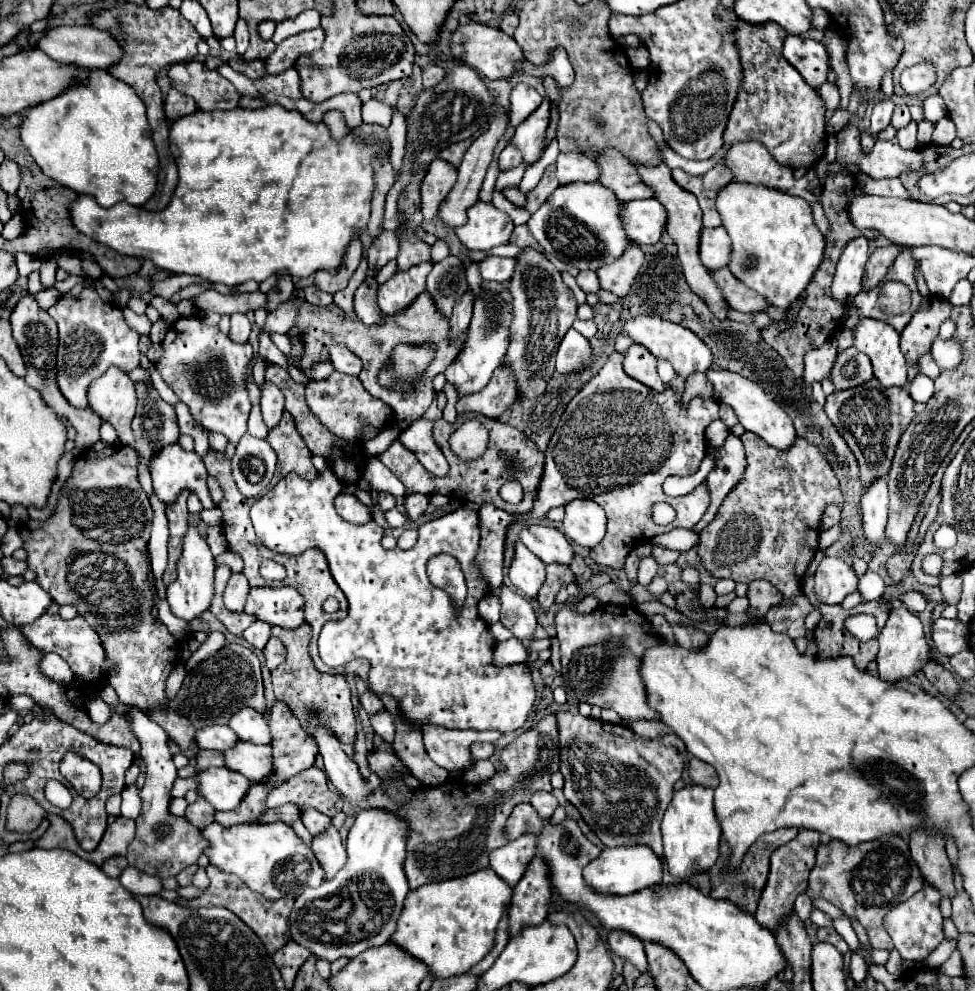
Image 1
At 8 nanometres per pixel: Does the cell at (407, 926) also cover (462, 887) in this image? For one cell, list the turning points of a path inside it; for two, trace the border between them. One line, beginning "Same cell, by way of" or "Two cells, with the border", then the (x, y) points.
Same cell, by way of (436, 911)

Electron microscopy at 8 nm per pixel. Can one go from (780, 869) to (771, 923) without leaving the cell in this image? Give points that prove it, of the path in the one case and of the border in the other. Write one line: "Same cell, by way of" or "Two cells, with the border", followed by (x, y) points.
Same cell, by way of (781, 895)

